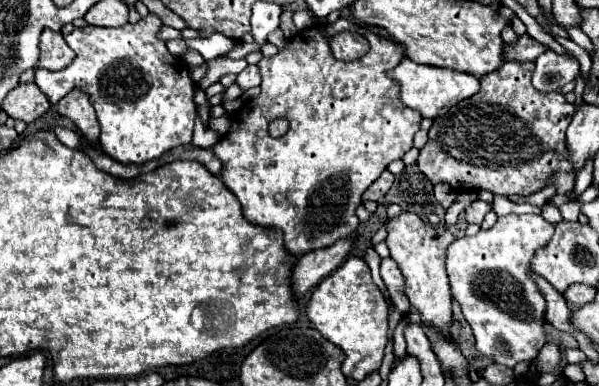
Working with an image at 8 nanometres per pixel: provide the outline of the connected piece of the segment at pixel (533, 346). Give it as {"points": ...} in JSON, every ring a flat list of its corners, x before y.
{"points":[[504,215,488,231,478,231,474,237,460,237,446,249,446,273,450,277,452,297,460,303,462,315,474,331,476,349,490,361,514,367,522,361,534,361,546,343,546,301,530,277,530,261,534,253,550,243,554,225,542,215]]}

